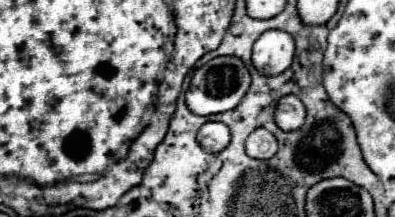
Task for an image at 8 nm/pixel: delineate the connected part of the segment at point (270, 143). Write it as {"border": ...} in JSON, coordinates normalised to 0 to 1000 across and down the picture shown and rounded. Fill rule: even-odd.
{"border":[[[646,594],[625,631],[625,714],[641,733],[686,733],[701,705],[701,641],[676,594]]]}

